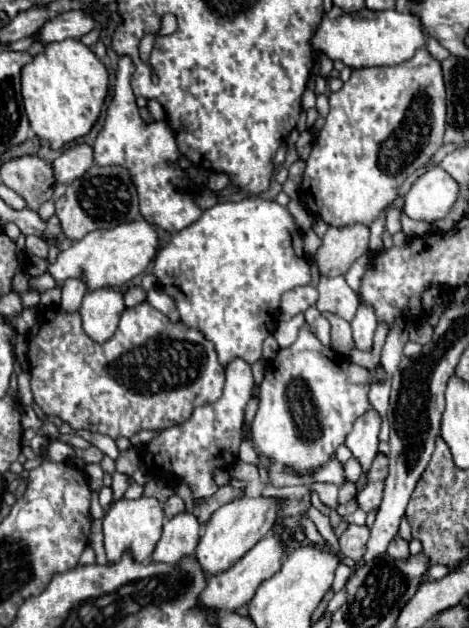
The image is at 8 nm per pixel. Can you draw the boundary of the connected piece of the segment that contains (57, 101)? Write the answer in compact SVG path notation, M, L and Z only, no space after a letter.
M61 40L47 44L47 50L37 54L21 72L21 96L29 124L37 138L47 140L51 150L85 136L97 122L107 98L109 74L99 58L79 40Z

